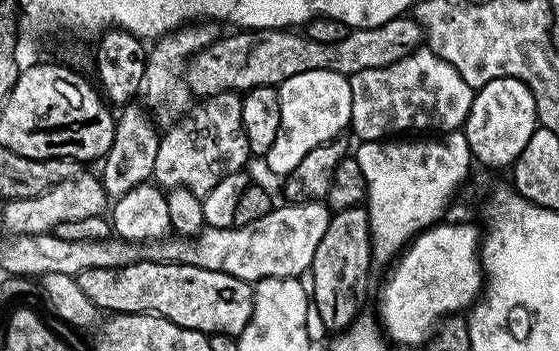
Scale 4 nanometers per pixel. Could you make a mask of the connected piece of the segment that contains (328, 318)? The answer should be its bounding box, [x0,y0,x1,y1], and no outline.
[311,206,375,334]

